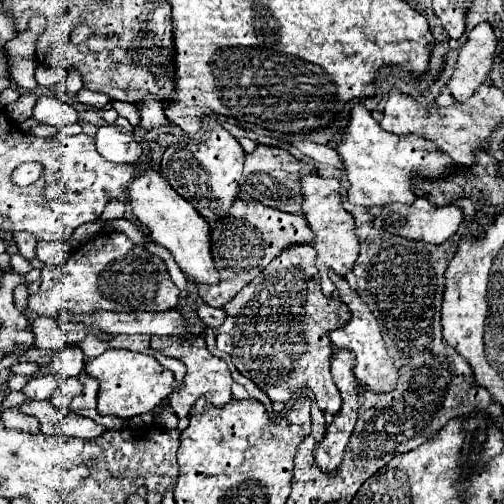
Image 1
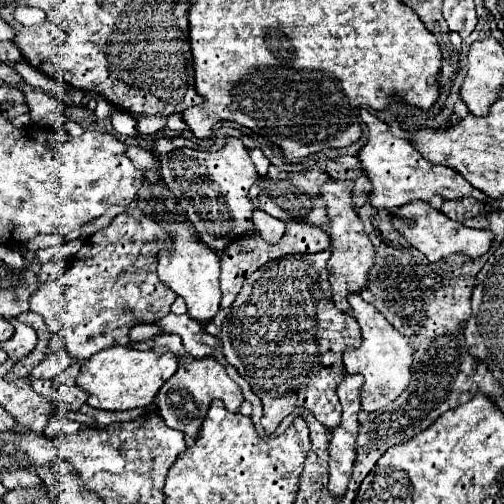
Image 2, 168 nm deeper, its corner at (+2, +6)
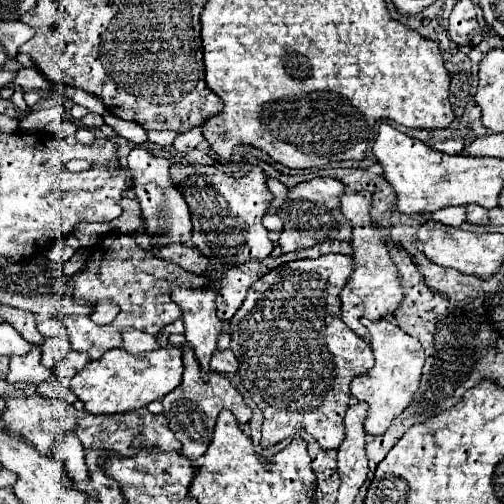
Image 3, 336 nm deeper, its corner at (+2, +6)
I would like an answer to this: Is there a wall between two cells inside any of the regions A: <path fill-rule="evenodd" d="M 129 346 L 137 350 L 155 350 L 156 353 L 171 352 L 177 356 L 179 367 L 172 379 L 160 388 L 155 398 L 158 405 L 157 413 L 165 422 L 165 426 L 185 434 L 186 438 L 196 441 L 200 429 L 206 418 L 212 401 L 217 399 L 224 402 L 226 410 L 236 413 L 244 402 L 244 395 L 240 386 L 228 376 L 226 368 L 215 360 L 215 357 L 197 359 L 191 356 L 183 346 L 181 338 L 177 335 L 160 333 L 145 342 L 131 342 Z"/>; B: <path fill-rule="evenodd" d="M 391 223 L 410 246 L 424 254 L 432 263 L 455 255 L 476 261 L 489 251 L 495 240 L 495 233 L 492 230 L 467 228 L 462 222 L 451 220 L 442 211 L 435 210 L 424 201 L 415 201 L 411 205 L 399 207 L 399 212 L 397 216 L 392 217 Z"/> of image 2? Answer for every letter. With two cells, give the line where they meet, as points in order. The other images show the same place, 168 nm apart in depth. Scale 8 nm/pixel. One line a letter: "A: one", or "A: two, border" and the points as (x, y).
A: one
B: one

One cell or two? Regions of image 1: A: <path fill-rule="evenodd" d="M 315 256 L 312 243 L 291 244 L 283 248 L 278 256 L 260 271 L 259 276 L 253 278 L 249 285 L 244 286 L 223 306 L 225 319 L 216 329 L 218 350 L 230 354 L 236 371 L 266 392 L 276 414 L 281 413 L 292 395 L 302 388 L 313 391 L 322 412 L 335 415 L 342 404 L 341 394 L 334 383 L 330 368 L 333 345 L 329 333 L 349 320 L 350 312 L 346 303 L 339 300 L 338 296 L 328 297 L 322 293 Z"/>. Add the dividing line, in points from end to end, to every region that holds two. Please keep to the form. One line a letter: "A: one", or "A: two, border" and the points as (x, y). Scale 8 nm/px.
A: one

